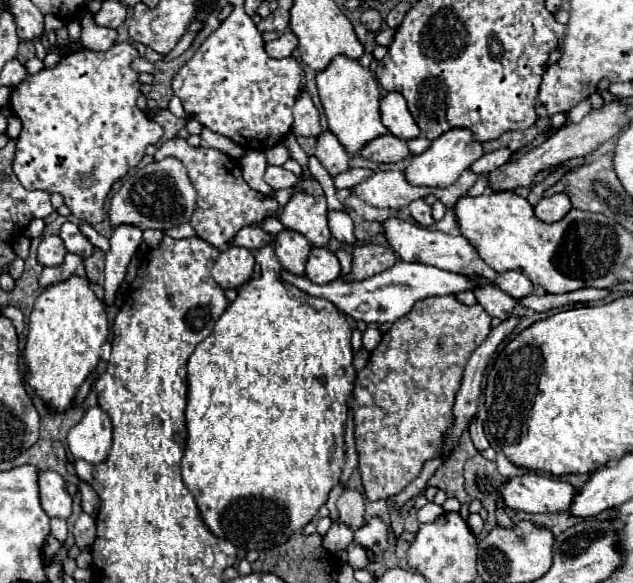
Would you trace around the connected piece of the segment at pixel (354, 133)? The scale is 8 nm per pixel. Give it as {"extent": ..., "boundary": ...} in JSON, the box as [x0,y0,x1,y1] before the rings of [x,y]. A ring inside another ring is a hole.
{"extent":[316,54,384,154],"boundary":[[[344,54],[332,58],[326,70],[316,75],[316,85],[324,114],[328,118],[330,132],[340,140],[340,144],[346,148],[348,154],[356,154],[362,150],[362,146],[376,136],[382,136],[384,124],[380,122],[380,88],[370,70],[366,70],[358,60],[348,58]]]}

